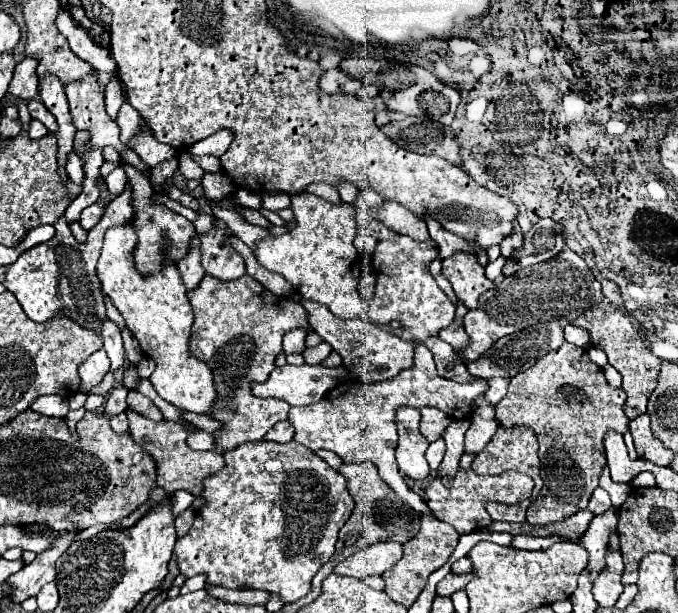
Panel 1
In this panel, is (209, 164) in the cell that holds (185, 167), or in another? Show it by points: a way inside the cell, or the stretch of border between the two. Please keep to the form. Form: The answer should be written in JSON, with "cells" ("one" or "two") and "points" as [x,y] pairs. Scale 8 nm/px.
{"cells":"two","points":[[191,156],[191,160],[196,161],[196,163],[206,173]]}

